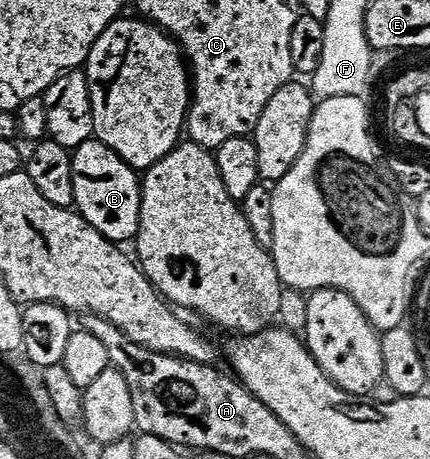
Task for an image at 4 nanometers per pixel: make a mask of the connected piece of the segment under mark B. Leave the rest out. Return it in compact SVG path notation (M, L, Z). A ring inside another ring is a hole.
M90 140L72 151L75 209L82 218L114 244L132 243L141 223L141 183L138 171L127 165L107 144Z

